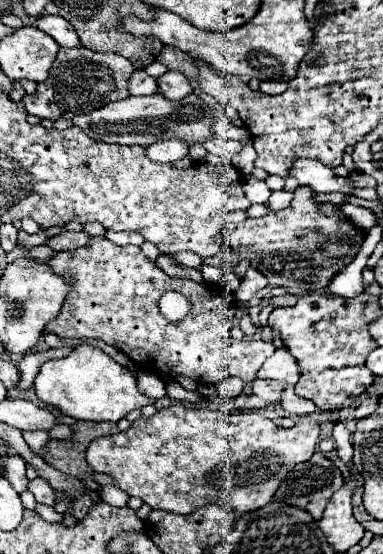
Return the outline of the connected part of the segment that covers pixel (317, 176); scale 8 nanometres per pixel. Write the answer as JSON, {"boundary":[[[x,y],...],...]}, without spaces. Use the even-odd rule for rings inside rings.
{"boundary":[[[296,158],[292,162],[288,174],[294,176],[300,186],[310,186],[314,192],[344,192],[344,194],[350,194],[354,190],[350,178],[340,178],[330,168],[322,166],[316,160],[308,160],[308,158]]]}

